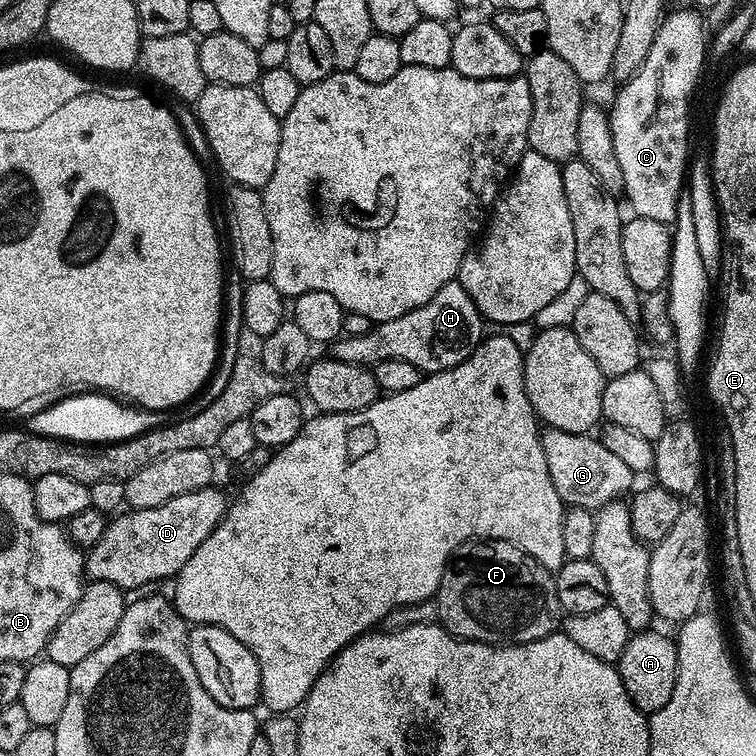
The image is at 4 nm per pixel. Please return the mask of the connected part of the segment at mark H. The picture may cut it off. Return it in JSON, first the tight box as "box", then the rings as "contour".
{"box":[330,279,486,374],"contour":[[[459,279],[446,282],[426,306],[418,306],[410,310],[410,314],[402,314],[402,318],[390,318],[379,321],[366,334],[357,336],[341,335],[330,345],[331,359],[350,362],[357,366],[371,366],[387,360],[410,362],[410,366],[418,366],[422,374],[431,374],[450,370],[466,358],[474,354],[474,350],[485,339],[486,321],[481,316],[478,306],[466,294]]]}

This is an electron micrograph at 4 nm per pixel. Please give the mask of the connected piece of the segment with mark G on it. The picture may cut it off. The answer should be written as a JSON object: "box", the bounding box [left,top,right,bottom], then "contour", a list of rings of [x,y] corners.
{"box":[540,427,634,510],"contour":[[[545,427],[540,441],[546,454],[550,478],[565,505],[599,510],[611,500],[623,497],[623,492],[633,491],[634,474],[630,466],[624,465],[615,454],[610,454],[610,450],[606,450],[606,446],[602,446],[602,442],[595,435]]]}

